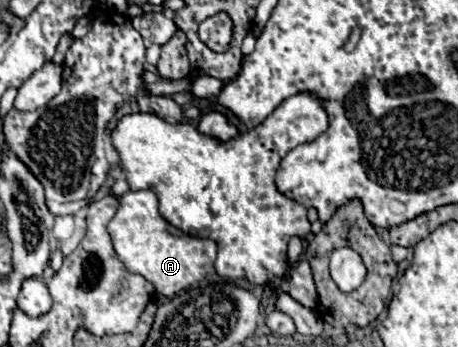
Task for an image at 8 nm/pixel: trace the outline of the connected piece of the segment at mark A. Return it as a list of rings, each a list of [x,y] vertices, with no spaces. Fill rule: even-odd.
[[[127,191],[119,197],[119,209],[109,221],[109,235],[115,251],[129,273],[143,275],[155,285],[157,295],[173,297],[189,285],[201,281],[211,269],[217,255],[217,245],[211,239],[187,237],[177,227],[171,227],[157,211],[157,195],[153,191]]]

